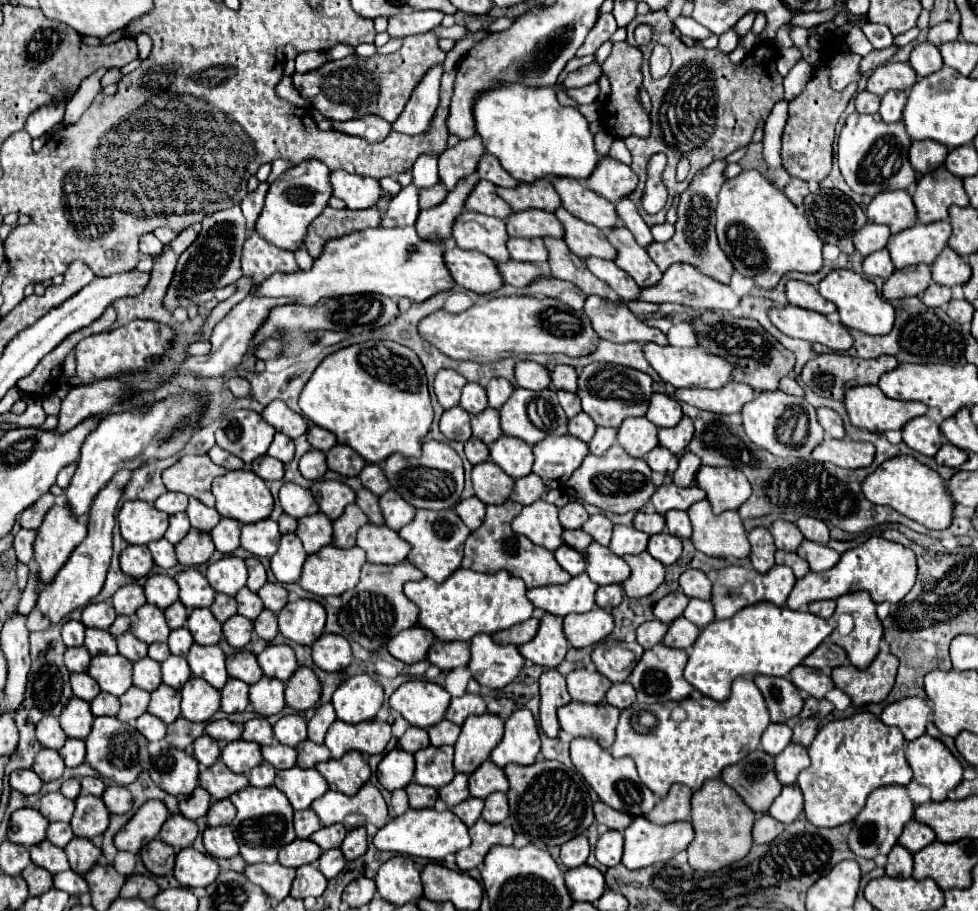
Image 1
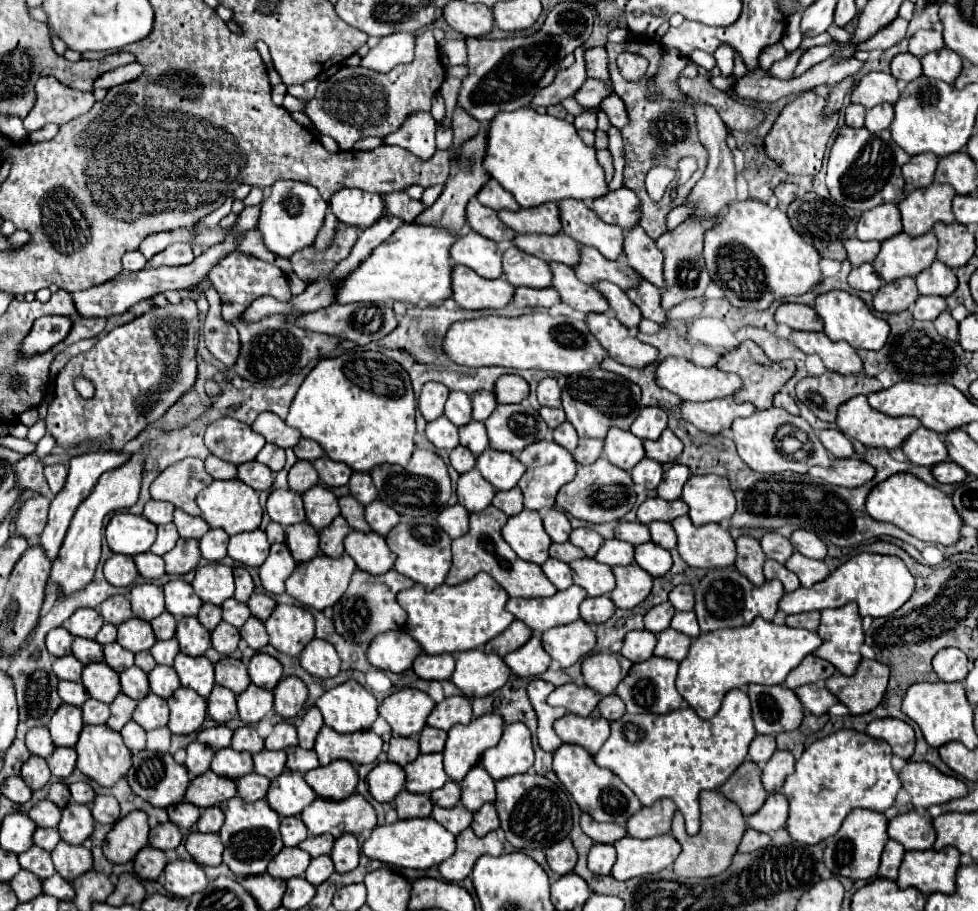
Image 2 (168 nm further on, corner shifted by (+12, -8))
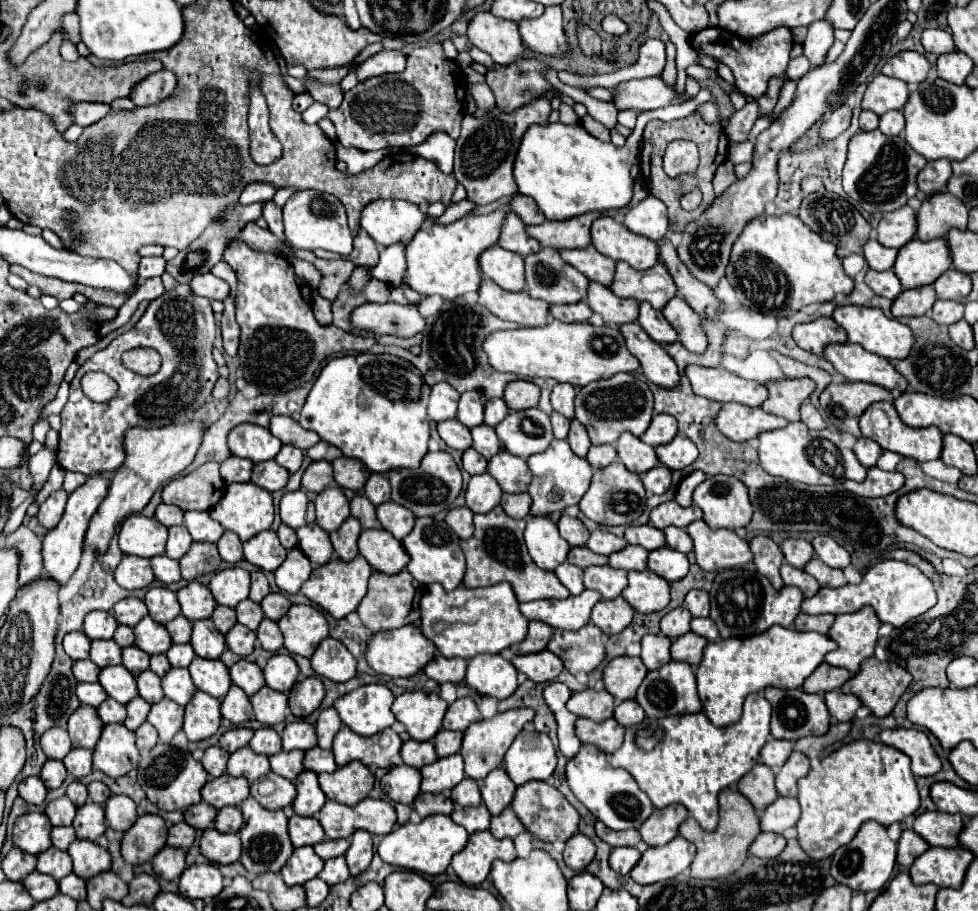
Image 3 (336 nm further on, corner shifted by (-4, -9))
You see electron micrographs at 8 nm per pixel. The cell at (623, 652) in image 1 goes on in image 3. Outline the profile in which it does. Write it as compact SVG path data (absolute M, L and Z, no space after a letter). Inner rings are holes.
M616 657L604 669L606 691L612 693L618 701L634 699L646 673L648 669L640 657Z

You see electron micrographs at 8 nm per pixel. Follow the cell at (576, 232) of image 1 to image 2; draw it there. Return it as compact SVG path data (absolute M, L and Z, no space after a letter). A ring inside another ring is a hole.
M580 246L580 262L574 266L576 278L586 284L596 284L596 280L608 280L620 286L622 290L628 290L636 286L640 274L636 274L628 264L618 260L604 258L596 248Z

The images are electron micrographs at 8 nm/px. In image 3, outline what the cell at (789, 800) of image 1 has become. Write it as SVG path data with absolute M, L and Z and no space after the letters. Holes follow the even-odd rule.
M778 797L772 805L768 805L760 813L760 825L762 825L762 831L782 833L782 831L794 827L798 817L800 817L798 801L790 799L790 797Z

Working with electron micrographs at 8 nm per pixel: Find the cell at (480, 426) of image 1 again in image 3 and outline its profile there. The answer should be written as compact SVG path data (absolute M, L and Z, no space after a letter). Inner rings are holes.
M482 423L482 425L472 427L470 433L472 433L472 439L474 439L472 447L474 447L480 455L484 455L486 459L494 457L494 455L500 451L500 441L498 441L496 431L494 431L492 427L488 427L488 425Z

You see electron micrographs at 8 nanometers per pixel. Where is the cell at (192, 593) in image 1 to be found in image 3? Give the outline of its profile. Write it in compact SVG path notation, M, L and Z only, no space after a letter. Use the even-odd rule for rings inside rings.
M190 581L178 591L178 603L182 607L182 615L190 621L208 619L216 607L210 589L198 581Z

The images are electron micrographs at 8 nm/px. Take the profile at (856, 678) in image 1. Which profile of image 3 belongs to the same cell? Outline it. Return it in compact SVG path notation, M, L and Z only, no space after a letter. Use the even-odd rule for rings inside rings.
M870 657L860 665L860 671L842 685L842 691L856 695L876 717L886 717L910 681L912 675L900 665Z

